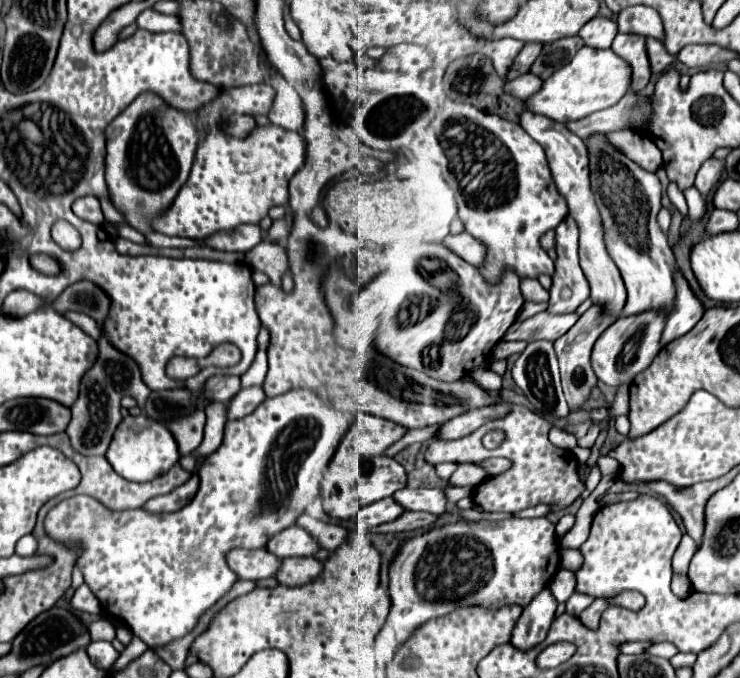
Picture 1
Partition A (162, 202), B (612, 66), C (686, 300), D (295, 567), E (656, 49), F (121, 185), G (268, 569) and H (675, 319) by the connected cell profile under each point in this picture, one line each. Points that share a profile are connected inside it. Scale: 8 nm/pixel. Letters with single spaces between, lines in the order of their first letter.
A F
B
C H
D
E
G

